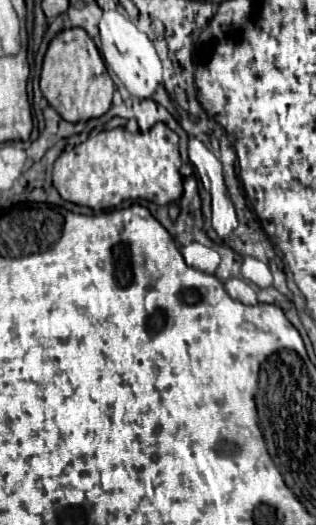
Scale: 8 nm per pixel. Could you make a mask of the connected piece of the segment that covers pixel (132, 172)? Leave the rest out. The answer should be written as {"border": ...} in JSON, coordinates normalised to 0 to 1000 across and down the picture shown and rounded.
{"border":[[[516,232],[491,236],[472,251],[434,251],[415,255],[396,244],[358,244],[326,248],[307,259],[269,267],[263,274],[237,278],[225,290],[199,290],[174,312],[168,312],[168,354],[193,370],[199,381],[218,381],[250,392],[282,392],[294,400],[339,400],[389,381],[472,381],[491,389],[535,389],[547,381],[566,381],[579,370],[579,343],[566,335],[566,259],[535,248]]]}

